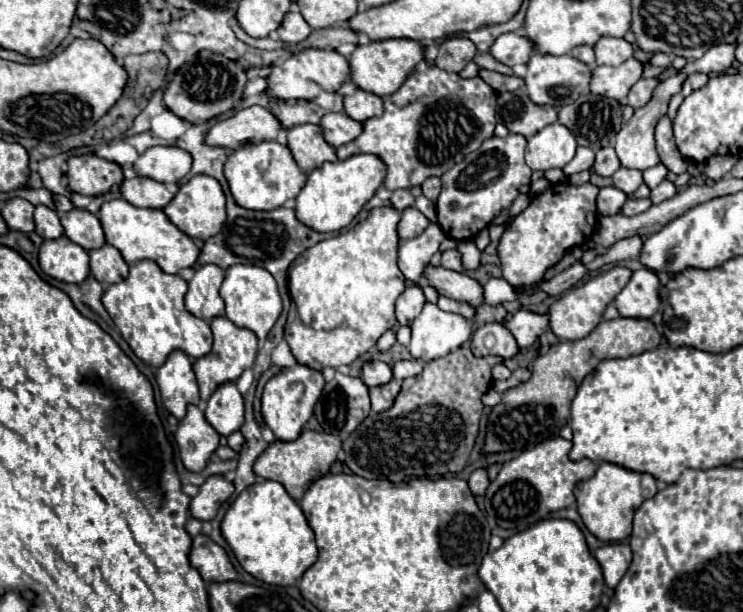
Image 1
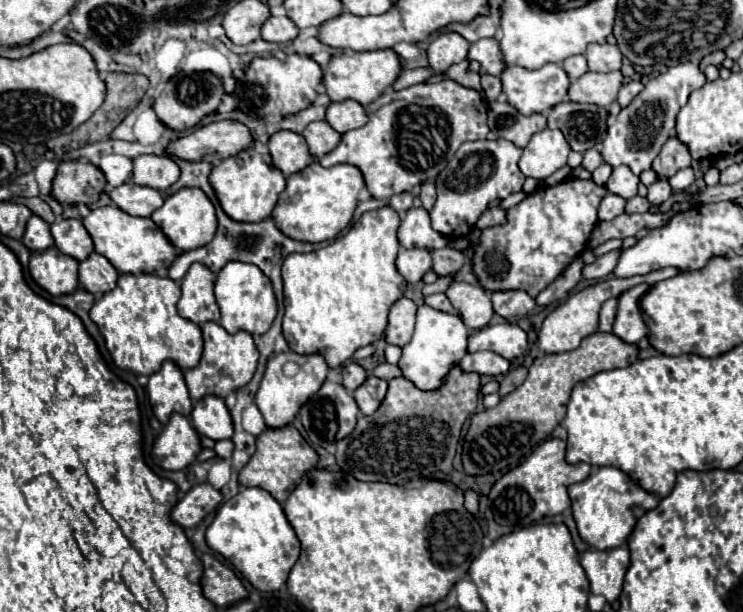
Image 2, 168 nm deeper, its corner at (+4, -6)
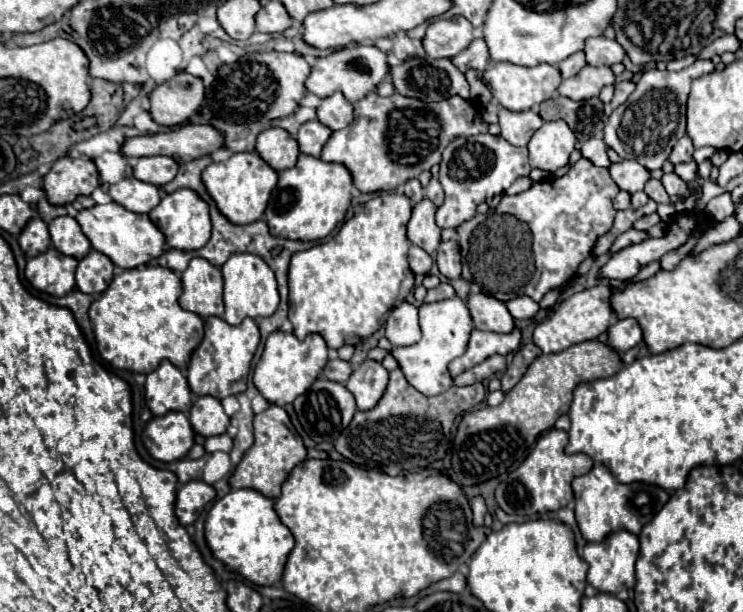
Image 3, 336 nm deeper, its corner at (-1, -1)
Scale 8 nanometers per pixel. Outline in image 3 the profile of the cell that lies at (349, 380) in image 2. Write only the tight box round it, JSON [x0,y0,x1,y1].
[322,359,352,383]

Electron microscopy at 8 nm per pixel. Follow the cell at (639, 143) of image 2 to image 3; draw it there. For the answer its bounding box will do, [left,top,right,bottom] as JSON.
[604,61,716,171]

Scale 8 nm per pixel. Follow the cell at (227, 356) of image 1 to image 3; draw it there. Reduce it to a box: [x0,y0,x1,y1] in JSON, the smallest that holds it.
[188,317,260,399]

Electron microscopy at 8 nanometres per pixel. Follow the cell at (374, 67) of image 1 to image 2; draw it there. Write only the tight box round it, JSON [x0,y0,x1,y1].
[323,50,401,106]

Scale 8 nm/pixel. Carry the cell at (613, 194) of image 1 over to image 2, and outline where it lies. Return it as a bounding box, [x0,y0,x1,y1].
[599,194,625,220]

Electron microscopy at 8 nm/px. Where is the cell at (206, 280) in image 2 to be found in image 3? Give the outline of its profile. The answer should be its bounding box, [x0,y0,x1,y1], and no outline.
[180,257,222,317]

